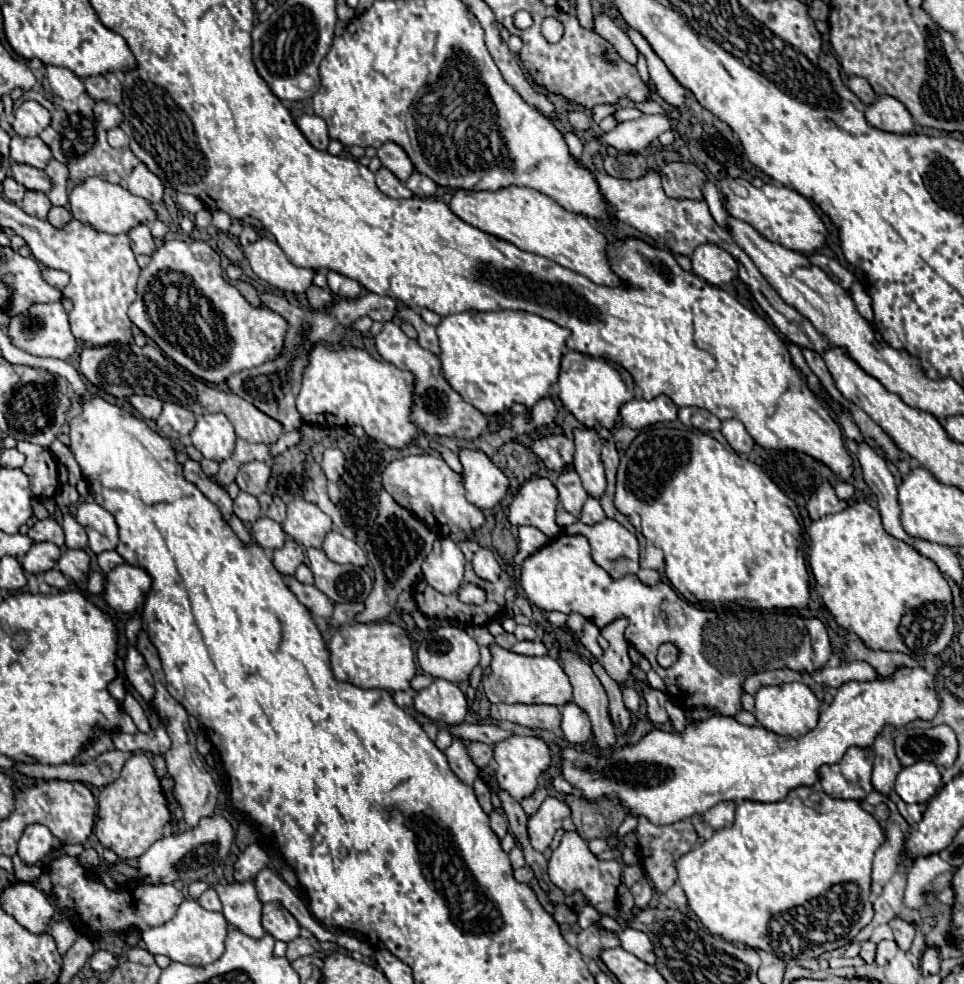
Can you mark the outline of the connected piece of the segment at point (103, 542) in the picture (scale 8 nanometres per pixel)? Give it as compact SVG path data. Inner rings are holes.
M86 499L76 507L74 519L86 529L88 547L96 555L116 547L118 525L116 525L114 517L106 509L102 509L98 503L94 503L92 499Z

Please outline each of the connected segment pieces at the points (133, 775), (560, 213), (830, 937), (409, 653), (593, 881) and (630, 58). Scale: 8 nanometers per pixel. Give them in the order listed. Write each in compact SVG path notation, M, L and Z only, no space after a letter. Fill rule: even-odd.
M132 755L120 777L106 785L98 795L96 837L104 849L112 849L120 859L138 859L154 841L162 839L164 825L170 821L168 799L146 755Z
M504 187L500 191L456 191L450 209L464 223L488 233L496 235L502 241L516 245L526 253L536 253L552 259L554 263L572 269L590 281L606 287L622 285L624 281L612 271L608 263L608 239L584 217L566 211L556 201L548 199L538 191L528 187Z
M796 787L778 803L738 803L732 827L716 831L708 841L676 859L678 883L688 897L690 911L712 935L762 949L780 959L798 957L800 945L810 939L818 945L818 955L822 955L848 945L872 921L872 859L884 839L880 823L856 801L832 799L820 787Z
M388 621L376 623L350 623L340 627L330 645L330 661L336 679L352 683L362 689L410 689L416 673L412 641L400 625Z
M566 831L558 849L554 849L548 861L548 877L556 887L564 891L564 895L580 891L588 905L596 907L604 915L618 919L618 887L622 883L622 867L616 861L598 861L576 831Z
M600 13L594 17L594 31L600 37L604 37L608 43L612 43L624 61L636 63L636 57L638 57L636 47L632 45L628 35L622 29L618 29L616 23L606 13Z

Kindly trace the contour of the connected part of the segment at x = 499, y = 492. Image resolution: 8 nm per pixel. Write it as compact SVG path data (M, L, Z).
M462 447L458 457L464 467L462 477L468 501L480 509L498 505L506 495L508 477L492 463L492 459L484 451Z

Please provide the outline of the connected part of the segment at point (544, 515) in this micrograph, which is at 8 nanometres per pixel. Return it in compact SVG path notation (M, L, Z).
M532 477L514 495L508 521L516 527L532 525L540 529L544 535L556 537L560 533L560 527L556 525L556 505L556 487L544 477Z

